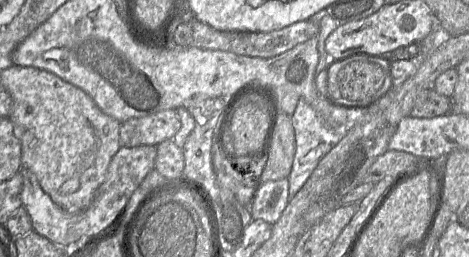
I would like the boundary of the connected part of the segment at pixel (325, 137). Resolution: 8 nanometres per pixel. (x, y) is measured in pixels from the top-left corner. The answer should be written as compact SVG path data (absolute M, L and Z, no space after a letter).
M299 99L297 107L291 116L295 131L295 154L292 168L288 176L289 200L293 198L308 180L319 161L342 139L354 124L345 124L341 127L328 127L316 111L303 99Z

